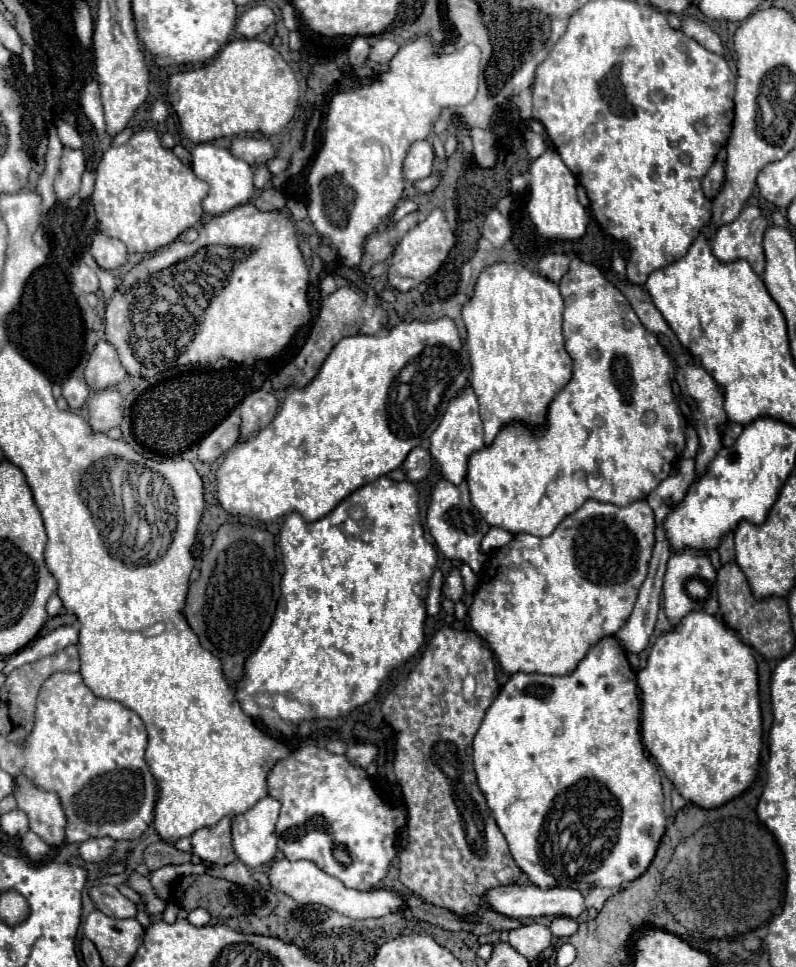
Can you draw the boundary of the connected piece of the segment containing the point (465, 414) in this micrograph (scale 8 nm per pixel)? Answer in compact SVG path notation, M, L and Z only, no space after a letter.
M467 386L459 398L449 402L449 408L441 420L441 424L437 426L437 430L431 434L431 446L429 452L435 458L435 462L439 464L439 472L443 476L443 480L451 480L451 484L461 484L467 476L467 458L471 452L483 448L483 422L479 418L479 404L477 404L477 396L471 390L471 386Z

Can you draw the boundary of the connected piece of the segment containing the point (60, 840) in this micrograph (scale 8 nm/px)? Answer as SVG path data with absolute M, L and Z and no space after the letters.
M23 776L15 780L17 784L13 794L18 808L30 808L27 810L30 829L52 847L65 846L67 820L57 794L35 788L33 782Z

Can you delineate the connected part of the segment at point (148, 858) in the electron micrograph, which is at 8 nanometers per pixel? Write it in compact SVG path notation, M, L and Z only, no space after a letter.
M163 840L149 844L143 852L143 860L149 870L157 870L167 864L181 864L181 858L183 858L183 854L179 850L175 850L175 846L167 844Z

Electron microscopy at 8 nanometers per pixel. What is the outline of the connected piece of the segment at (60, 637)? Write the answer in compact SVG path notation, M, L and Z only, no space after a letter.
M59 626L59 628L55 628L49 634L37 636L33 640L33 644L27 644L25 648L21 648L13 656L9 656L5 672L9 674L11 670L15 670L15 668L19 668L23 664L29 664L29 662L41 660L45 656L51 656L51 654L55 654L55 652L71 646L71 644L77 644L77 628L73 628L73 626Z

